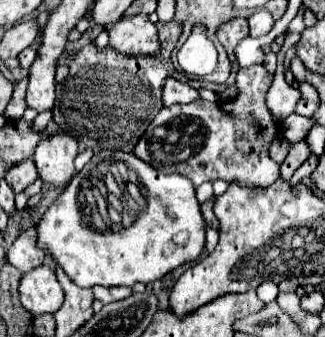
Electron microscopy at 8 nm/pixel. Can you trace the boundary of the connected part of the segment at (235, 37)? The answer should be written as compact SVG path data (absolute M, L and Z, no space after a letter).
M235 18L235 20L229 20L227 24L223 24L217 32L217 38L219 42L227 48L229 52L229 58L231 58L231 64L233 64L233 76L237 74L239 70L239 64L237 64L237 58L233 56L233 50L235 46L249 34L249 26L247 26L247 20L245 18Z

